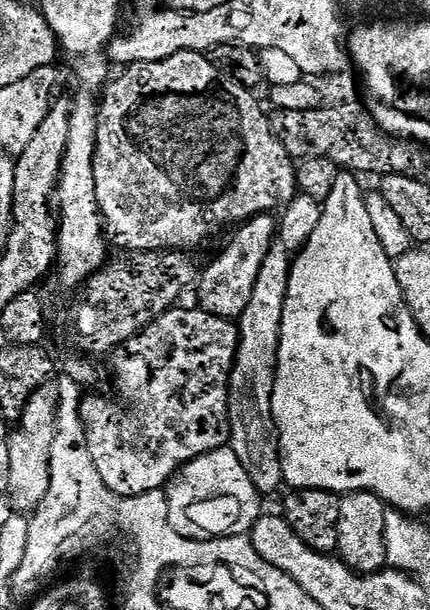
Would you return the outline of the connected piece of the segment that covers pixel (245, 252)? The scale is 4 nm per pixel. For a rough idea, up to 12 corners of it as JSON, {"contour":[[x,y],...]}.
{"contour":[[277,220],[245,222],[208,267],[206,310],[235,320],[278,239]]}

